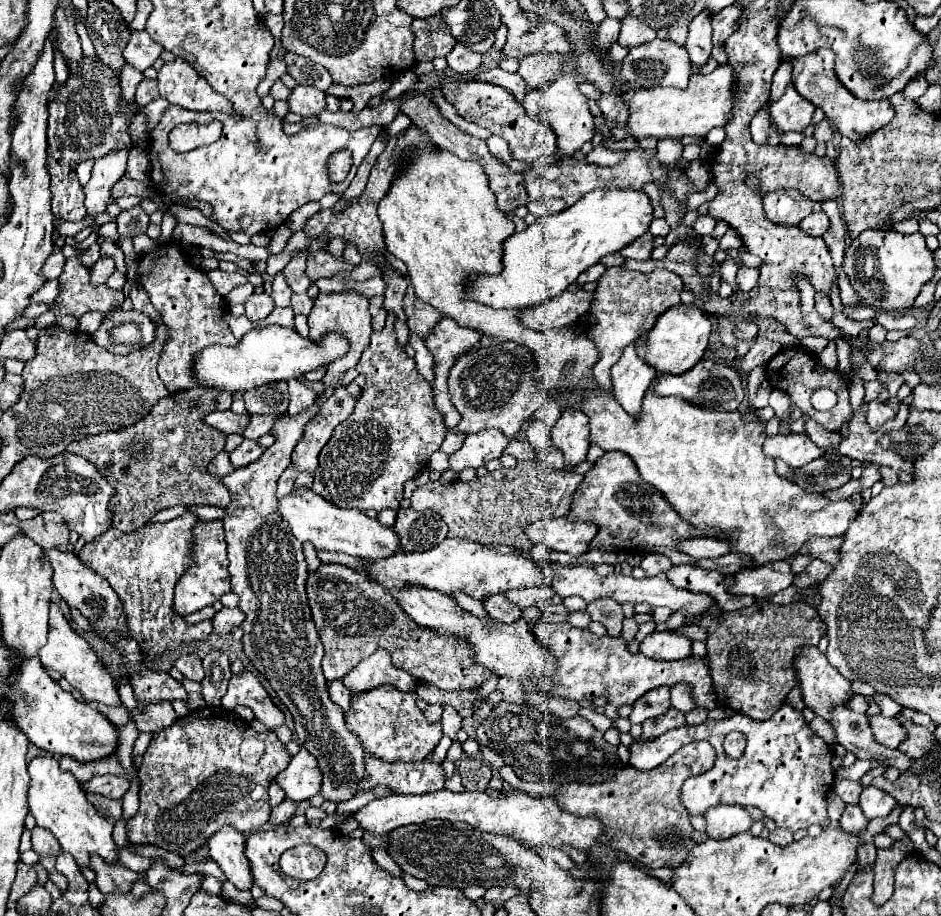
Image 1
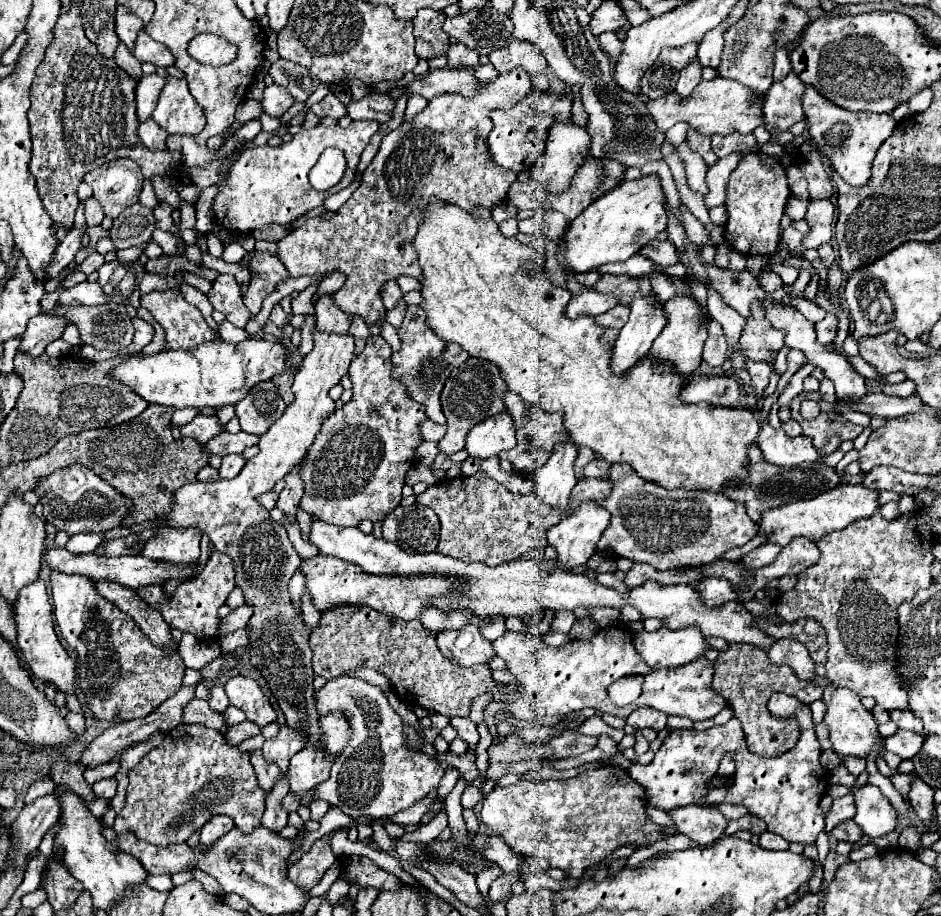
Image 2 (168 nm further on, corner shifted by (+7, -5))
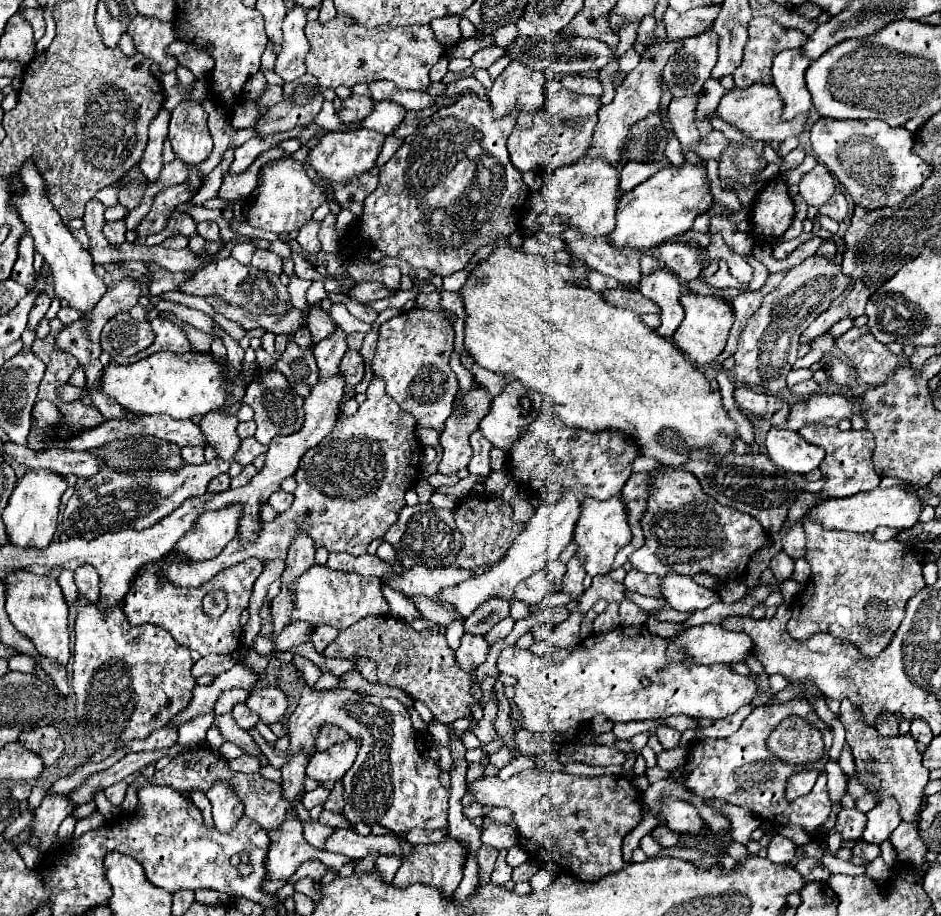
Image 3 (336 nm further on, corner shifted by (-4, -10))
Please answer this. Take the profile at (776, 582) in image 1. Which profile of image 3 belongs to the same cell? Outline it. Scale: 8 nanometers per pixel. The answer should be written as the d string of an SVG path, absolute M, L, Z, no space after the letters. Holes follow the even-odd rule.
M675 571L667 573L667 577L661 579L661 593L669 603L669 607L677 611L707 609L709 605L721 601L721 597L711 589L697 585L691 577L683 577Z

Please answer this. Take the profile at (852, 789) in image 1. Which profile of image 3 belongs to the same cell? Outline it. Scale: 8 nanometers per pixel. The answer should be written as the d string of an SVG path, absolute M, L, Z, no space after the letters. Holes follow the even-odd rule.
M851 807L851 809L841 809L841 811L839 811L837 829L839 829L839 833L843 835L845 841L851 841L851 843L861 841L865 823L867 823L865 813L861 813L861 811L853 809L853 807Z

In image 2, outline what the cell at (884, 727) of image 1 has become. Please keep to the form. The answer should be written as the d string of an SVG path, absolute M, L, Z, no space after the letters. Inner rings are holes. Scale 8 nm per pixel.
M898 730L896 734L884 738L884 748L888 752L898 754L902 760L912 758L920 746L924 742L924 734L916 734L916 732L908 732L908 730Z

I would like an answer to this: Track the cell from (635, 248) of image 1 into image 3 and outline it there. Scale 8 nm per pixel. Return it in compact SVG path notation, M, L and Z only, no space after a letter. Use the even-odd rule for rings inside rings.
M665 241L659 247L659 257L667 269L671 269L679 279L693 281L701 275L705 265L699 259L699 251L687 243Z

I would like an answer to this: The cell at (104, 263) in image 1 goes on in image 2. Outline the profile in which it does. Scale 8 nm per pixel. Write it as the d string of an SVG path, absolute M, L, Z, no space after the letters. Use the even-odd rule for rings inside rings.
M80 282L72 288L66 288L60 298L60 304L68 304L68 306L98 306L98 304L106 304L108 296L102 292L102 286L98 282Z

